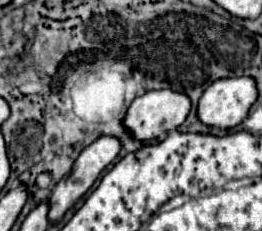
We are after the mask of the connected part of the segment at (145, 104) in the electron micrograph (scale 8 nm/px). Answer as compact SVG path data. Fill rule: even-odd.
M172 89L148 91L132 101L124 125L138 141L150 141L178 129L186 121L190 107L192 101L184 93Z

